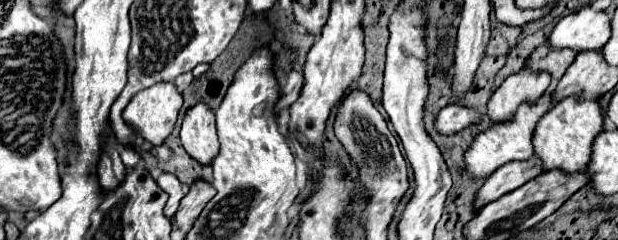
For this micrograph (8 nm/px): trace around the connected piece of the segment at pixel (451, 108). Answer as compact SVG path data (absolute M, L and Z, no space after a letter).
M456 102L456 104L448 104L444 110L440 110L440 114L436 118L436 128L438 128L438 132L450 136L472 124L480 124L480 122L482 122L482 114L478 110Z

